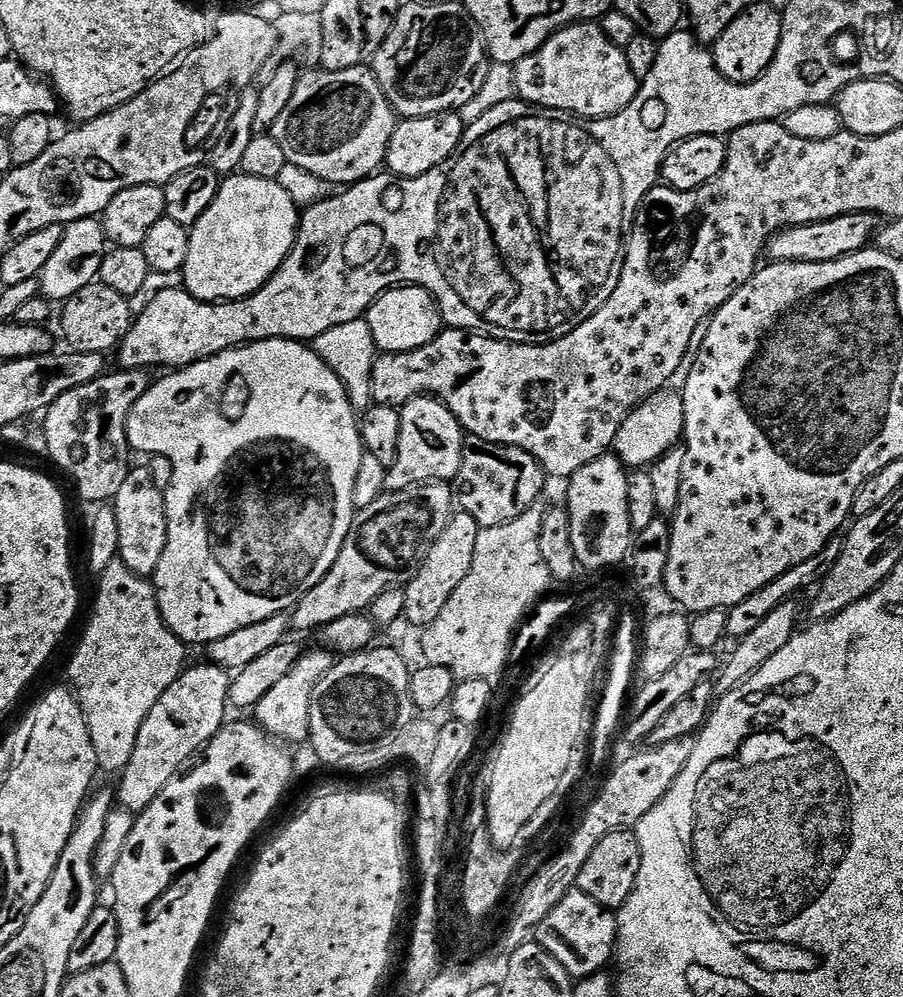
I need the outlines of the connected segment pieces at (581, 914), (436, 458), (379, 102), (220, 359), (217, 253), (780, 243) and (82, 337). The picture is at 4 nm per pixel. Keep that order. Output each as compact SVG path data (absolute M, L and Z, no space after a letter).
M573 890L566 893L562 902L558 902L558 906L554 906L554 910L550 910L550 914L546 914L546 918L542 918L542 922L534 933L534 940L540 944L542 950L546 950L550 954L551 958L556 958L571 977L583 978L603 973L607 969L604 967L613 963L617 931L615 911L594 902L594 898L590 898L590 894Z
M416 397L404 404L400 410L398 456L389 465L385 491L453 481L460 473L465 439L466 434L453 412L435 397Z
M371 67L319 71L301 75L294 98L270 134L293 169L301 168L328 184L351 186L385 167L398 117Z
M257 340L254 344L231 348L217 356L187 364L185 368L169 371L157 384L156 381L149 383L146 394L138 398L128 419L128 447L133 453L148 452L149 457L170 458L174 466L174 482L166 492L168 541L162 562L158 562L154 587L166 626L188 646L207 646L213 640L226 638L226 634L234 634L234 630L242 630L242 626L254 626L254 622L295 609L301 598L326 578L356 518L354 484L358 482L358 468L366 454L364 440L360 437L358 413L338 374L334 374L334 370L330 370L307 343L298 340Z
M243 174L229 175L221 183L210 210L190 229L190 255L183 274L184 288L194 299L208 304L245 300L280 269L294 246L302 215L282 185Z
M851 212L833 220L819 220L806 226L784 228L768 241L766 256L769 261L785 264L786 262L834 262L843 256L862 252L875 241L877 232L882 227L882 220L874 212Z
M95 282L80 290L66 301L58 312L60 332L69 349L82 354L108 354L119 349L120 343L132 328L134 308L129 297L110 290L110 286Z

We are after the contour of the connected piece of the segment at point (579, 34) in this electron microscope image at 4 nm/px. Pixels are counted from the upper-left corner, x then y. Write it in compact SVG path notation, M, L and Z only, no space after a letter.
M596 22L570 24L555 32L537 52L522 58L515 70L516 96L525 104L571 112L586 120L604 120L626 110L641 85L626 62L624 49L614 46Z

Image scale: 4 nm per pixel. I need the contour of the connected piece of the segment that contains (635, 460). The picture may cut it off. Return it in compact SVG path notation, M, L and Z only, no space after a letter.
M661 388L650 398L646 398L628 415L626 422L616 435L615 456L624 463L625 469L644 470L662 459L670 449L681 443L684 435L684 398L671 388Z

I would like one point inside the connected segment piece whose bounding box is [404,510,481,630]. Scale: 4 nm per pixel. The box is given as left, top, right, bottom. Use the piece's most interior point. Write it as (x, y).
(449, 560)

